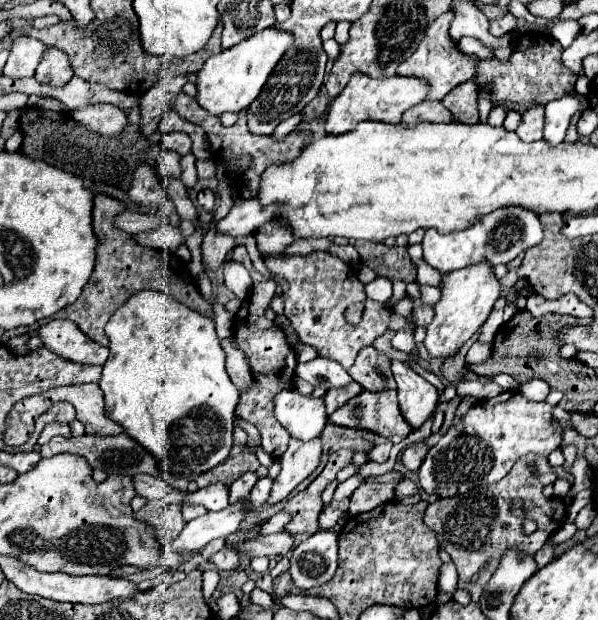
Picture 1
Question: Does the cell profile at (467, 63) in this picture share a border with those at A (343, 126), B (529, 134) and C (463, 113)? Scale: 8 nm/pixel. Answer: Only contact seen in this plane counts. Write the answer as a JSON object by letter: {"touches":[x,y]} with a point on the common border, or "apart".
{"A":{"touches":[417,78]},"B":"apart","C":{"touches":[455,87]}}

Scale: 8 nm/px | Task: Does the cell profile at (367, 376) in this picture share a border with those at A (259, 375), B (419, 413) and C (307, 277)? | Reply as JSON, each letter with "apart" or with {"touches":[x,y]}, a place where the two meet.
{"A":"apart","B":{"touches":[393,374]},"C":{"touches":[357,355]}}

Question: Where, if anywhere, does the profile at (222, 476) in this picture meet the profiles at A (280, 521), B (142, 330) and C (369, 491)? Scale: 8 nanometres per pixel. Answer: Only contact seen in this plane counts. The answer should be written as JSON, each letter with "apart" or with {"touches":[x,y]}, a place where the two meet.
{"A":"apart","B":{"touches":[218,464]},"C":"apart"}

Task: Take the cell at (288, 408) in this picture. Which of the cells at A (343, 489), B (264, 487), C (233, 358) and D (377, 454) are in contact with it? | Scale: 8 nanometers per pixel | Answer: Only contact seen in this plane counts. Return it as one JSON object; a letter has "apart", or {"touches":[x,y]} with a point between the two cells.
{"A":"apart","B":"apart","C":"apart","D":"apart"}

